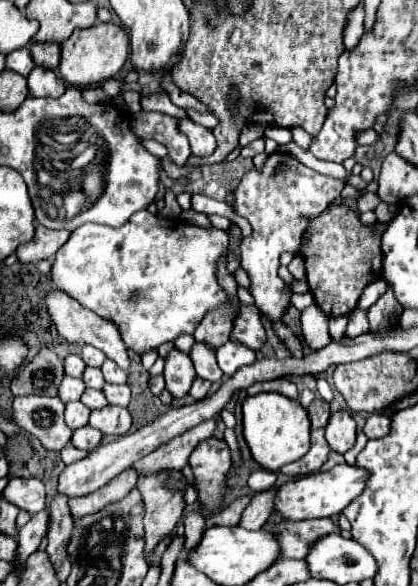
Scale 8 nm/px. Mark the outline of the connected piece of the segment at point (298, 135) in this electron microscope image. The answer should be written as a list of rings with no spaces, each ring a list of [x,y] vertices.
[[[293,127],[291,133],[293,133],[293,141],[295,141],[303,151],[309,151],[309,141],[311,141],[313,137],[311,137],[309,133],[305,133],[301,127]]]

